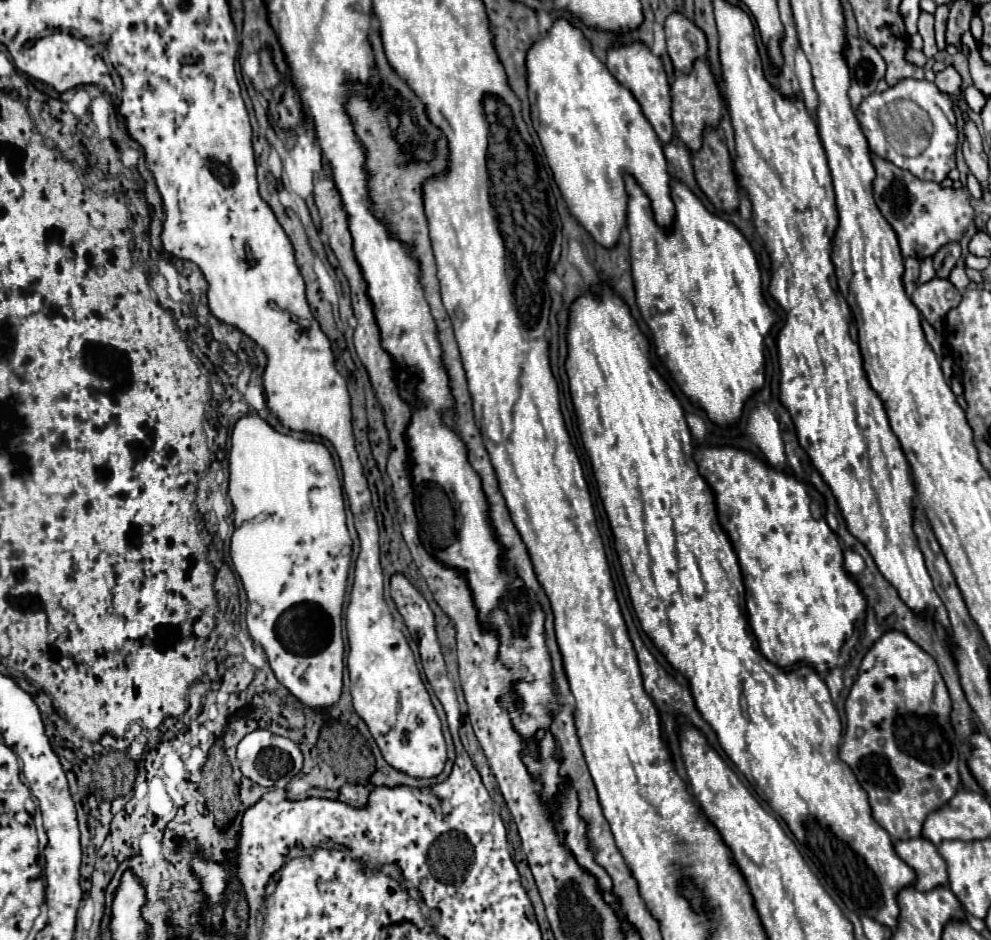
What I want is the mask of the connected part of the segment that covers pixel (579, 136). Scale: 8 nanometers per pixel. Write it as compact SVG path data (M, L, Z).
M563 17L555 19L551 29L529 47L525 65L532 125L571 215L595 237L599 245L613 247L619 241L619 231L627 221L627 193L621 179L621 171L627 171L649 195L659 225L671 225L675 215L669 191L671 175L659 137L655 137L651 123L643 117L633 93L619 85L609 69L593 55L583 31Z

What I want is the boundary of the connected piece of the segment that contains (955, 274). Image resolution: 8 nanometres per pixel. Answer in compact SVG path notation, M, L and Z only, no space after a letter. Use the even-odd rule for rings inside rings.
M957 263L955 267L953 267L953 271L951 271L951 275L949 275L949 281L959 289L959 291L963 291L971 281L969 281L969 277L967 277L967 273L965 273L965 265L963 263Z

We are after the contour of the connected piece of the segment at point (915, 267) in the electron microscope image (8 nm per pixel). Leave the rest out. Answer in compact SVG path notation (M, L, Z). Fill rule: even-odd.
M907 257L905 259L905 273L903 273L903 283L907 287L913 287L915 281L919 277L919 261L913 259L913 257Z

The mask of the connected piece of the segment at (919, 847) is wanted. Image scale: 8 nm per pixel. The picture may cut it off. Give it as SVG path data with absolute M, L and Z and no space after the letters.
M923 837L909 839L909 841L897 841L895 851L909 867L915 869L917 879L913 887L917 891L931 891L933 887L947 885L945 861L931 841Z

